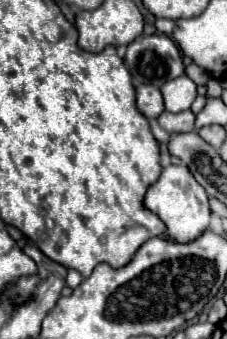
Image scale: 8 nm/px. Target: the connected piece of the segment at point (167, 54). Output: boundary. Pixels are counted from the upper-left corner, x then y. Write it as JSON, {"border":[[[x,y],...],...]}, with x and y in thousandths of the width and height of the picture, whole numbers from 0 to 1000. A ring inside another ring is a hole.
{"border":[[[731,100],[617,106],[599,124],[573,124],[546,189],[581,218],[590,254],[722,254],[722,242],[811,224],[802,159]]]}

